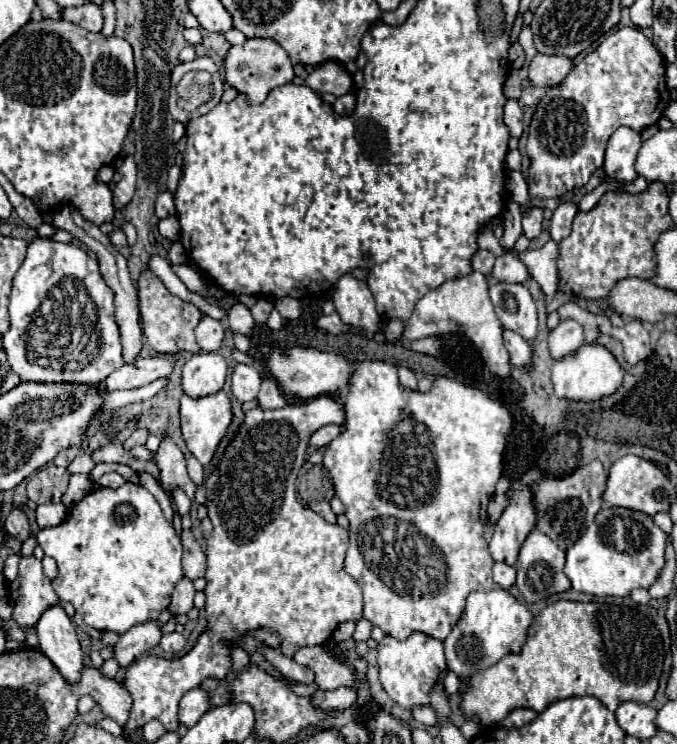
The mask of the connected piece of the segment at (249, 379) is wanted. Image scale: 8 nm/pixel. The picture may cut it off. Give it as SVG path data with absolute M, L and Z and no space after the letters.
M237 364L231 372L231 394L239 402L249 402L257 398L261 386L261 374L255 366Z

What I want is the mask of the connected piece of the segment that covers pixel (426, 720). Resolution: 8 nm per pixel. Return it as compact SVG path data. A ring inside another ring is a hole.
M413 706L411 710L413 710L413 712L411 712L413 718L415 718L419 724L435 724L433 720L437 720L437 718L435 718L437 714L435 714L435 710L433 710L431 706Z

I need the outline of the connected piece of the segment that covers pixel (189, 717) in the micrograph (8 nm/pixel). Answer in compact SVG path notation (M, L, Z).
M193 688L193 690L185 692L179 702L179 722L185 724L187 728L191 728L199 722L199 718L209 708L211 708L211 704L207 700L207 692L201 688Z

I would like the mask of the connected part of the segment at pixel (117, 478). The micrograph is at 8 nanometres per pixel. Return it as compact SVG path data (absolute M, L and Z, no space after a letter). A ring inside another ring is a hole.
M117 472L103 474L103 476L95 482L95 486L109 486L109 488L119 488L121 484L125 484L125 480L123 480L123 476L117 474Z

